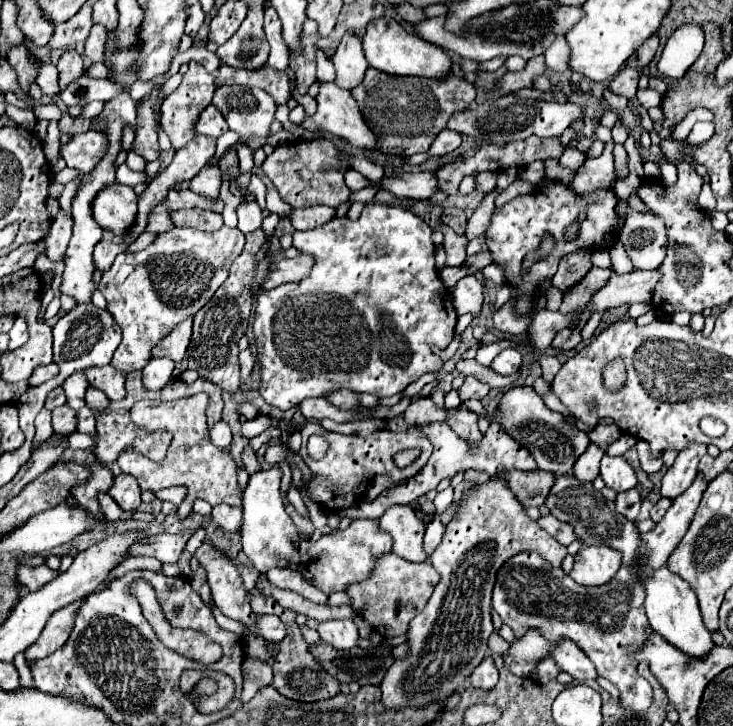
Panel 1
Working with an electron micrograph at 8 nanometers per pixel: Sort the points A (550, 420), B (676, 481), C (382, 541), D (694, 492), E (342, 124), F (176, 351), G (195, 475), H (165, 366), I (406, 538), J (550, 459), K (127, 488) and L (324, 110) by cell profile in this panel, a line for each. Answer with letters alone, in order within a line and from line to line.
A J
B
C
D
E L
F
G
H
I
K

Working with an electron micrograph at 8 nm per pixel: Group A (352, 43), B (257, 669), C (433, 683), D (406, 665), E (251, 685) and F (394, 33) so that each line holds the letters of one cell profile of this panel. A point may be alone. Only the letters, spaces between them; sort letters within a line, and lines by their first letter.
A
B E
C D
F

